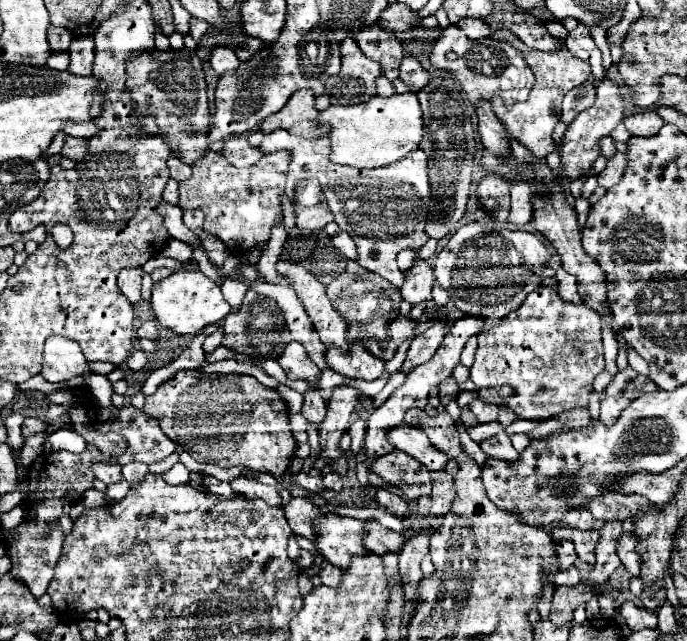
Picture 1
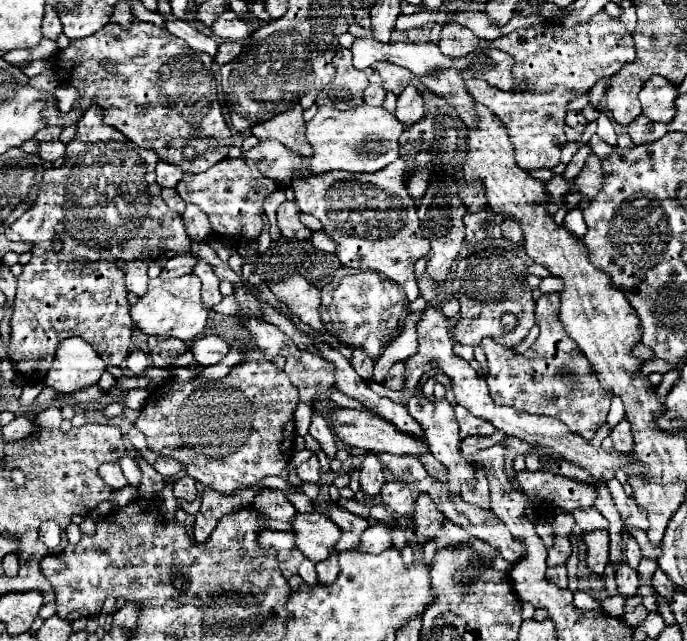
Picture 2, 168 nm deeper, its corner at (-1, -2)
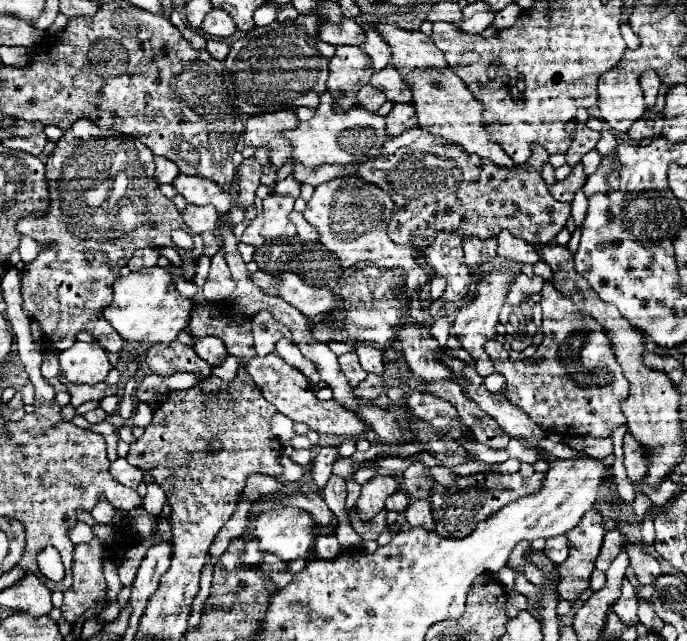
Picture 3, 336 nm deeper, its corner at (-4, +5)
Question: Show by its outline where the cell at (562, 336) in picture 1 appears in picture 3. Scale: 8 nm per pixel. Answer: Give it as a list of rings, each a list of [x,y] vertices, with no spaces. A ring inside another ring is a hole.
[[[546,283],[540,295],[546,343],[542,343],[532,357],[510,361],[502,343],[496,339],[486,343],[486,353],[492,359],[494,369],[506,377],[504,395],[546,431],[556,429],[564,437],[586,433],[594,437],[608,437],[612,435],[612,429],[626,423],[618,401],[628,395],[628,381],[614,359],[608,337],[602,333],[604,330],[600,324],[586,318],[586,315],[580,315],[574,309],[574,303],[566,299],[552,283]],[[576,337],[582,337],[580,349],[570,347],[570,341]]]

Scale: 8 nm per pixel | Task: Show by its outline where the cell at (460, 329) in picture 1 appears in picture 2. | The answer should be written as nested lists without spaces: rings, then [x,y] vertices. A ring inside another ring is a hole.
[[[367,454],[363,460],[363,468],[359,474],[359,484],[361,484],[361,492],[369,498],[377,496],[385,484],[385,474],[383,474],[383,466],[377,454]]]

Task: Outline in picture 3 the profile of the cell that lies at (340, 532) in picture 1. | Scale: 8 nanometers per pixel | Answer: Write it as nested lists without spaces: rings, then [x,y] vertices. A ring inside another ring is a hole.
[[[282,507],[260,513],[254,527],[254,537],[260,539],[260,549],[276,553],[284,561],[308,557],[316,541],[316,521],[304,509]]]

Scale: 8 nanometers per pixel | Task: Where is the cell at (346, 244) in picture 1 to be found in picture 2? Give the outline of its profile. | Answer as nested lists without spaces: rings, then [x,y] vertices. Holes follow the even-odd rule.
[[[323,230],[313,232],[313,236],[311,236],[309,242],[311,242],[317,250],[321,250],[321,252],[335,252],[335,248],[337,248],[337,244],[333,244],[331,236],[327,236]]]

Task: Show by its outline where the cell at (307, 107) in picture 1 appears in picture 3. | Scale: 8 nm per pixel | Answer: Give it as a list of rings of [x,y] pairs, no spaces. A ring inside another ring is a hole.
[[[276,113],[254,115],[246,121],[244,129],[244,145],[262,147],[268,145],[272,149],[270,161],[274,167],[282,167],[290,157],[290,141],[284,135],[286,121],[278,121]]]

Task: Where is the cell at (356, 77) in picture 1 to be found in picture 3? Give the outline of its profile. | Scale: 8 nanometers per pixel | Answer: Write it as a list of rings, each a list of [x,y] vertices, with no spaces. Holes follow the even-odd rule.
[[[340,45],[330,59],[327,91],[334,99],[335,110],[350,109],[355,105],[356,95],[362,85],[372,77],[370,57],[358,47]]]

